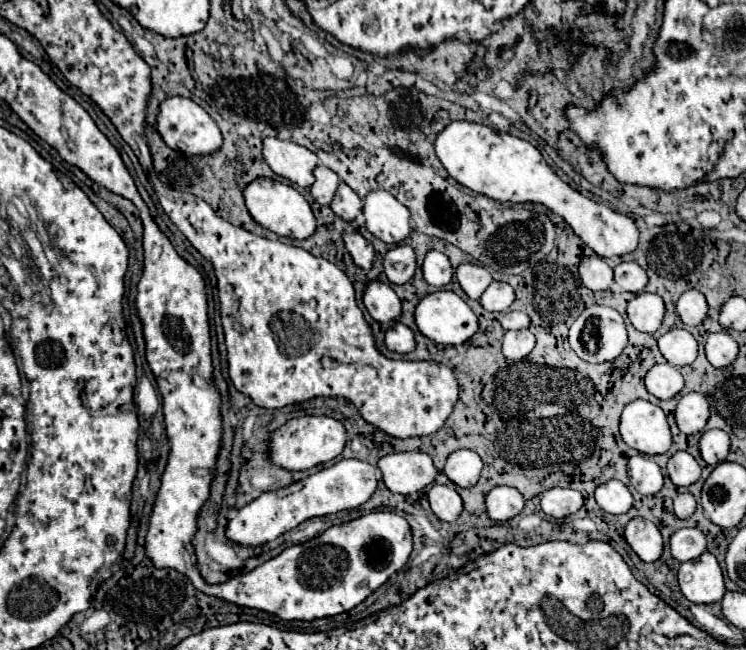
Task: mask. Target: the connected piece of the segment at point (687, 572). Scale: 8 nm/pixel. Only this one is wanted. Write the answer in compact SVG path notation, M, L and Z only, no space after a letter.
M705 551L695 561L681 563L677 571L681 593L693 603L719 603L725 595L725 581L719 561Z

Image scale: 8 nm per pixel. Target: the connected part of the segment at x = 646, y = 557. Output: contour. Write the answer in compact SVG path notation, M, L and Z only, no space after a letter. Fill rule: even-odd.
M635 517L625 527L625 539L643 561L657 561L663 553L663 537L655 523Z

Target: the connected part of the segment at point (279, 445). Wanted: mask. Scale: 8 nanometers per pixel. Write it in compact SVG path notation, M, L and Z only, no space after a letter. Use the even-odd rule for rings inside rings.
M325 415L295 417L271 435L271 459L275 465L283 469L305 471L341 455L345 443L347 443L347 433L345 433L345 427L337 419L325 417Z

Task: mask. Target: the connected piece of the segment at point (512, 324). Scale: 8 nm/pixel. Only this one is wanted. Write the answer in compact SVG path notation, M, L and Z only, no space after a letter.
M509 311L509 313L505 313L505 317L501 321L505 331L507 329L527 329L529 323L531 323L531 319L527 319L527 313L523 313L523 311Z

